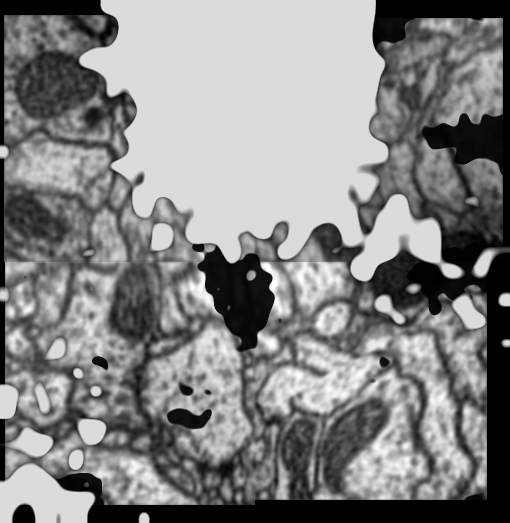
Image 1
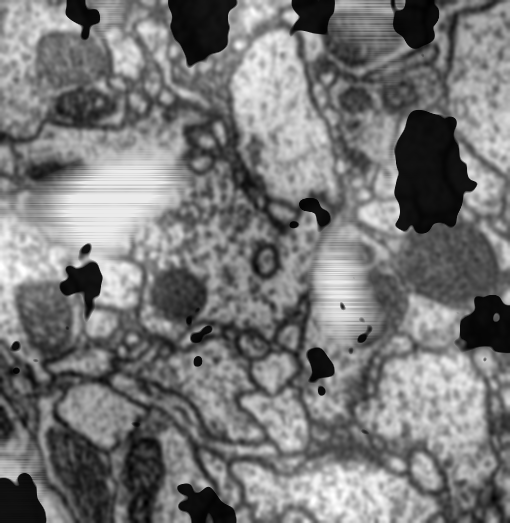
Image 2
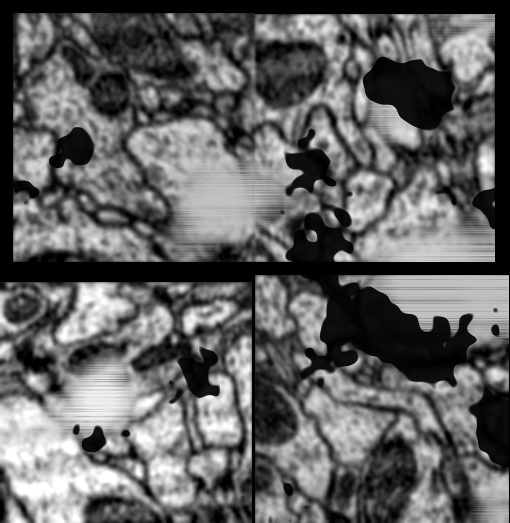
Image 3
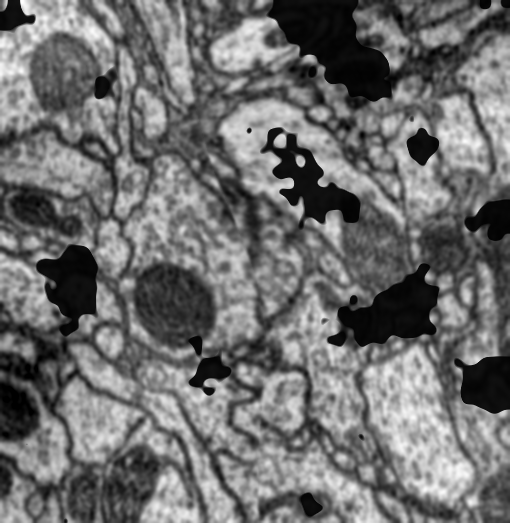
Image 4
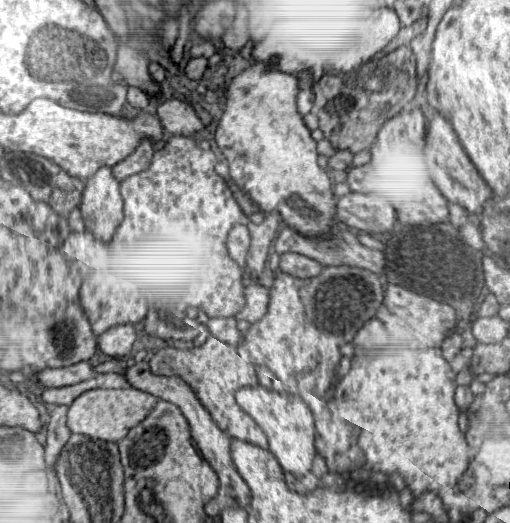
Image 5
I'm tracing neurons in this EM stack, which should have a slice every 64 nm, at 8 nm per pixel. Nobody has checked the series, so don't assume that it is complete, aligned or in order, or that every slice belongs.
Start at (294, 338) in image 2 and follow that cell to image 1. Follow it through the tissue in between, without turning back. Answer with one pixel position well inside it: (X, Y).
(52, 285)

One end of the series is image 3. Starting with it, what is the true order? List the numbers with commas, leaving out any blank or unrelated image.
3, 4, 1, 5, 2

